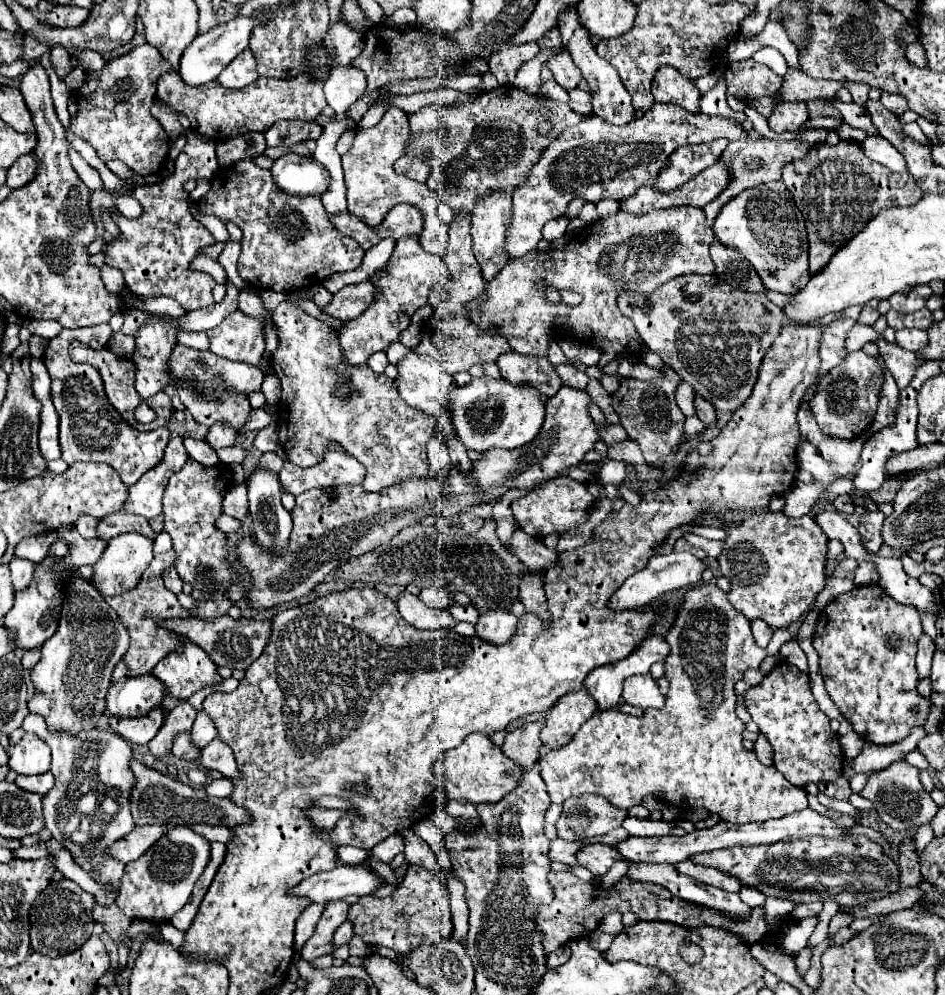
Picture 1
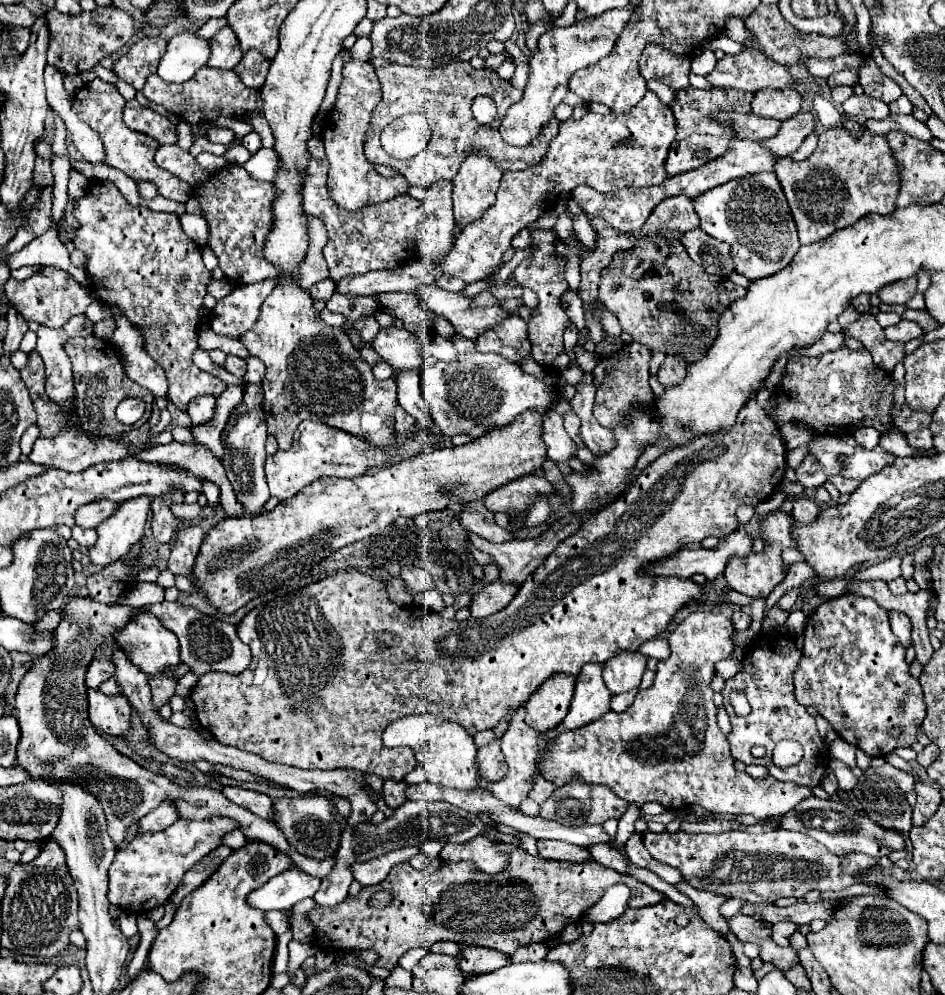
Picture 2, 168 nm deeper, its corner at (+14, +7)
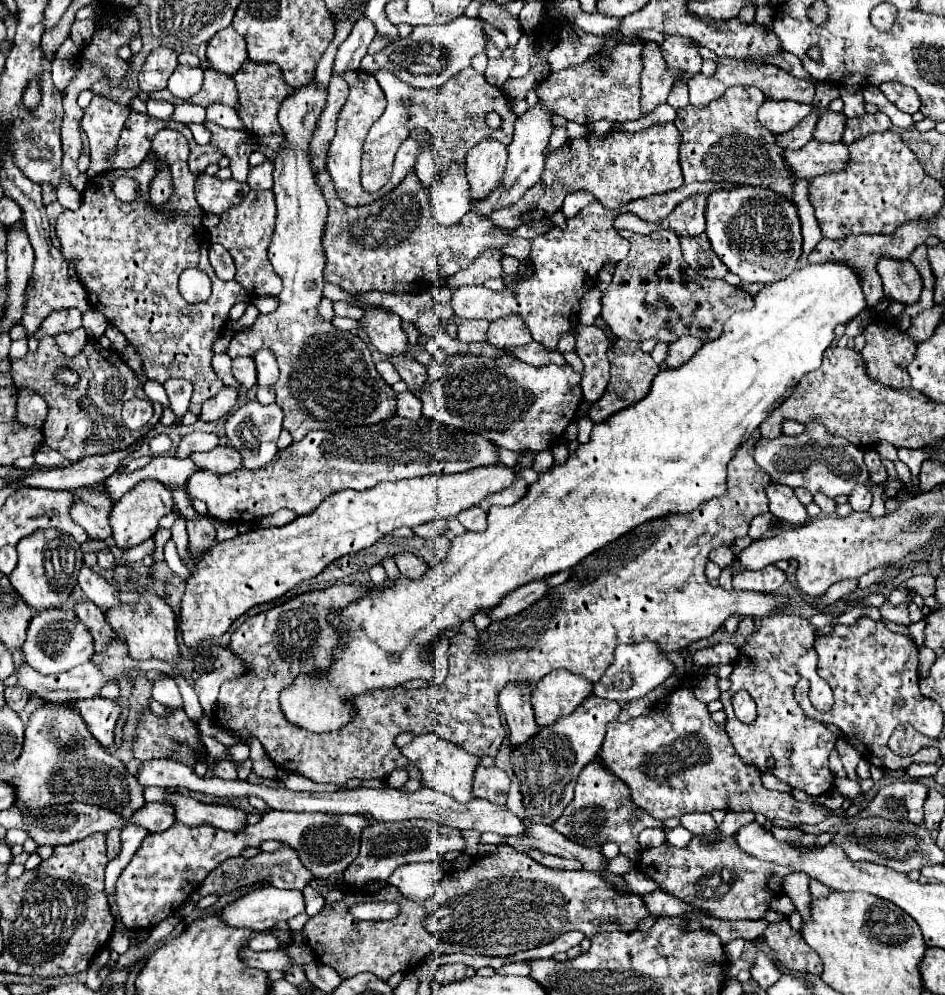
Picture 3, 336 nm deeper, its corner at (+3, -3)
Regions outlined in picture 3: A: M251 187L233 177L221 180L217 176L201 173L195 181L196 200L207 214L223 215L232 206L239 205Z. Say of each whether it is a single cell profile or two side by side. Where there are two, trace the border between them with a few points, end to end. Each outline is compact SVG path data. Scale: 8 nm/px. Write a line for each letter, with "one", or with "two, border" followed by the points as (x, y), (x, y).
A: one

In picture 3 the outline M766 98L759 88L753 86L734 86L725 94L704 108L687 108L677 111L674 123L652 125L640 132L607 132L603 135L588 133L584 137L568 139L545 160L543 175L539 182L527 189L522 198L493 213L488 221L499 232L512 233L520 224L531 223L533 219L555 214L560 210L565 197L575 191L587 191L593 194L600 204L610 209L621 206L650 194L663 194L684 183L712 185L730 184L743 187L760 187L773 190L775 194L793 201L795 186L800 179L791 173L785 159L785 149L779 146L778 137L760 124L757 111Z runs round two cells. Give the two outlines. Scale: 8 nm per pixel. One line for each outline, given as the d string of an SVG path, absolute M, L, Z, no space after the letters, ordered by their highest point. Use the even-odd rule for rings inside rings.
M734 86L704 108L687 108L677 111L674 126L680 132L679 165L685 184L698 182L712 185L730 184L743 187L760 187L793 201L795 186L800 179L791 173L785 159L785 149L779 146L778 137L760 124L757 111L766 98L759 88Z
M674 123L652 125L640 132L588 133L584 137L568 139L545 160L539 182L527 189L522 198L493 213L488 221L499 232L512 233L520 224L555 214L565 197L575 191L593 194L600 204L610 209L650 194L663 194L684 184L679 165L680 132Z

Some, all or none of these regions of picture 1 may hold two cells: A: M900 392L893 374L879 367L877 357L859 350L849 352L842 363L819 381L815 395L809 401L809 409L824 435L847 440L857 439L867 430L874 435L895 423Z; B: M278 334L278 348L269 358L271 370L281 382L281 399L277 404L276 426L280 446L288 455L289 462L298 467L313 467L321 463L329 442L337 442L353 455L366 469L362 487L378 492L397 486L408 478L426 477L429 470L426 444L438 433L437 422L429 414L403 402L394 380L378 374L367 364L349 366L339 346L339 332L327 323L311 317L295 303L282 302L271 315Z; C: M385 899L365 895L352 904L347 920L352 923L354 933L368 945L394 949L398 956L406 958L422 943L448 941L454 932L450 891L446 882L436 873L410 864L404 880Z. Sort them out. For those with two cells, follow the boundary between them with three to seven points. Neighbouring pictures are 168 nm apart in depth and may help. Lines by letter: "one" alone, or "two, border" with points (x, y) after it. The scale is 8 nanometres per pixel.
A: two, border (884, 368), (882, 370), (884, 379), (879, 393), (878, 408), (869, 425), (869, 429)
B: one
C: one

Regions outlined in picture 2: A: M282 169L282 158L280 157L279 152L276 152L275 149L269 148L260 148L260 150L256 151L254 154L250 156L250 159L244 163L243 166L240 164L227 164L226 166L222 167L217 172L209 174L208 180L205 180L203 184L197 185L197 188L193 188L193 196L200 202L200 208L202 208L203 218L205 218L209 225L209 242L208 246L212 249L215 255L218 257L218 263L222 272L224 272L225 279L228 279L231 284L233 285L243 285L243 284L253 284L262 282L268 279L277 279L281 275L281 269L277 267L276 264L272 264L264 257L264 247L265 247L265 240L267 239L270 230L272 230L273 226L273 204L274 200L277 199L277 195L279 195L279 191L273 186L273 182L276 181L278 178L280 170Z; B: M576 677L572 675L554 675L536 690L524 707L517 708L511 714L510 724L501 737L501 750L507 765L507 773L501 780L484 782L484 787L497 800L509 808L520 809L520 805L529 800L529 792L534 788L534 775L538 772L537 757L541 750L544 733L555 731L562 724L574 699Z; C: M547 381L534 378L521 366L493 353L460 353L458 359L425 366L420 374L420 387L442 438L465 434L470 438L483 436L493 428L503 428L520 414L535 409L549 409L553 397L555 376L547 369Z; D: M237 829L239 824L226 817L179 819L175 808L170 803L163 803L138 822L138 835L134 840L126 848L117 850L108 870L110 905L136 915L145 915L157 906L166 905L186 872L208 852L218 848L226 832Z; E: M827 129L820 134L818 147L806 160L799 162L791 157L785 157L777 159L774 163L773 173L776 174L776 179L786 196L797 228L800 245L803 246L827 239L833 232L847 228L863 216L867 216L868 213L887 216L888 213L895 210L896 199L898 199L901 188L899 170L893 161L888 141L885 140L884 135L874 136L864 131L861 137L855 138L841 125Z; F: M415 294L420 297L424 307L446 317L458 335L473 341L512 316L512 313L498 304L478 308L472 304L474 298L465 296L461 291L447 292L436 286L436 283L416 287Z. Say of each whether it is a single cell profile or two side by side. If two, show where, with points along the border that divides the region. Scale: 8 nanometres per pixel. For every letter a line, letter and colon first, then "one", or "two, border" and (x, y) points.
A: two, border (243, 166), (253, 177), (272, 183)
B: two, border (524, 707), (526, 712), (524, 717), (525, 723), (542, 735)
C: one
D: two, border (179, 819), (176, 819), (159, 831), (147, 831), (144, 834), (138, 835)
E: one
F: one

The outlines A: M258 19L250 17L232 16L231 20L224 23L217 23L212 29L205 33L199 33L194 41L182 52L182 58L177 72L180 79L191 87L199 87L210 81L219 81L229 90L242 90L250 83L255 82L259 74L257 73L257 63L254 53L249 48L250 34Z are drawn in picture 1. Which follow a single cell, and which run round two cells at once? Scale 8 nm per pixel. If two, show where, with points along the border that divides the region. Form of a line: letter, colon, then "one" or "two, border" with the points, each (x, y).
A: two, border (248, 47), (246, 46), (217, 75), (217, 79)

